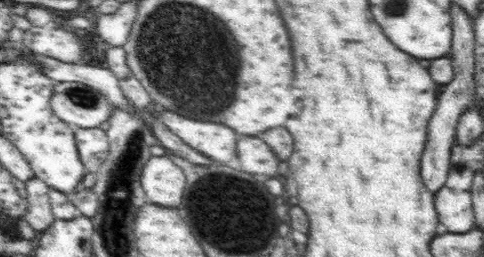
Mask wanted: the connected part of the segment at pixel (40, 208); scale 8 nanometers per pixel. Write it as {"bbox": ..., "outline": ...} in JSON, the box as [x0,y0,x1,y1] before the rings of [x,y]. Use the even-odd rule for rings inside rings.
{"bbox":[23,176,56,235],"outline":[[[34,176],[26,180],[25,189],[27,190],[27,209],[23,218],[39,235],[56,219],[49,201],[51,188],[44,184],[42,179]]]}

